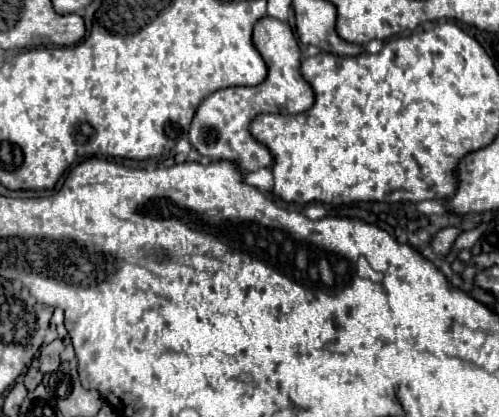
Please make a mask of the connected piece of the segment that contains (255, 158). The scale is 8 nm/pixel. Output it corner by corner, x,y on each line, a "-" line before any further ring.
264,16
256,22
252,42
268,66
268,76
254,88
224,88
210,94
196,110
190,126
190,142
208,162
228,160
240,170
258,170
272,166
272,154
266,146
256,142
250,134
250,122
262,112
298,114
310,110
314,104
314,92
300,74
300,48
292,28
272,16

